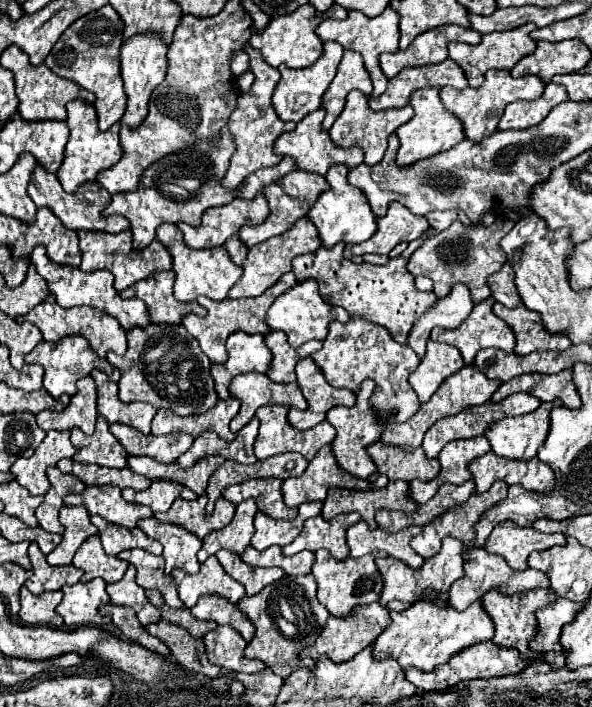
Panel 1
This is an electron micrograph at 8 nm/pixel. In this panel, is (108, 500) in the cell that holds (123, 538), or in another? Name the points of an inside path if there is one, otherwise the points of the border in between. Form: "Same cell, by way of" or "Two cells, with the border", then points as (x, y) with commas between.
Two cells, with the border (91, 516), (99, 515), (108, 523), (127, 527), (128, 529), (135, 529), (137, 526)

